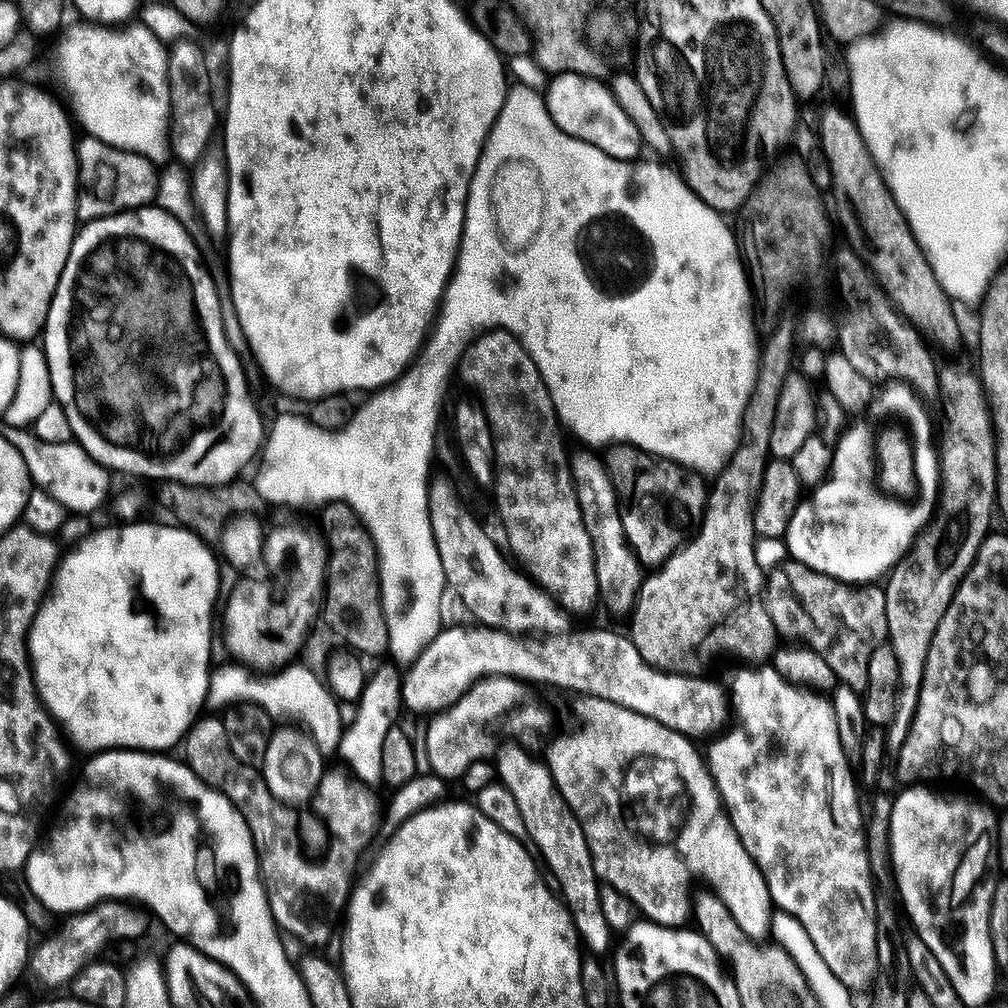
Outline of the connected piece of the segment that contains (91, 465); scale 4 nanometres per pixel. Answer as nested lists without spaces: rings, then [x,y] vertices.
[[[35,436],[29,437],[24,460],[28,462],[29,479],[39,489],[52,495],[69,513],[88,514],[98,509],[108,494],[111,473],[90,458],[75,441],[54,444],[46,443]]]

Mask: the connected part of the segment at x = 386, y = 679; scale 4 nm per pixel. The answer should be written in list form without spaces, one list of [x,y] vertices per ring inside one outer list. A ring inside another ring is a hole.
[[[393,663],[380,667],[373,675],[372,673],[365,681],[363,694],[357,701],[356,714],[351,722],[347,723],[344,734],[340,737],[338,749],[347,762],[347,769],[353,777],[367,787],[377,787],[382,779],[382,746],[388,730],[396,724],[396,714],[402,706],[403,677],[399,667]]]

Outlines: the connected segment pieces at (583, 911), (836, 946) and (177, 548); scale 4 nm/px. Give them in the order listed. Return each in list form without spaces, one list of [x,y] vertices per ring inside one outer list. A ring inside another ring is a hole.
[[[500,746],[496,750],[494,767],[499,783],[504,784],[506,790],[510,790],[510,794],[514,794],[518,814],[522,814],[524,835],[538,853],[543,867],[545,869],[548,867],[552,871],[551,879],[554,884],[556,879],[555,887],[564,905],[568,907],[568,913],[572,916],[583,947],[592,954],[601,954],[600,952],[606,951],[608,947],[609,951],[614,944],[614,933],[606,922],[606,914],[602,914],[600,905],[602,884],[596,878],[590,846],[586,842],[586,834],[578,818],[572,813],[558,790],[547,763],[543,759],[535,760],[524,748]]]
[[[744,666],[741,668],[744,669],[733,678],[732,688],[730,687],[730,704],[735,709],[734,718],[735,720],[737,718],[738,722],[736,727],[729,727],[723,734],[717,735],[713,739],[717,740],[709,746],[708,752],[706,748],[708,771],[722,797],[733,830],[738,834],[743,848],[747,850],[752,861],[759,866],[761,874],[766,878],[766,886],[770,890],[773,905],[801,923],[802,929],[809,934],[810,940],[814,942],[815,950],[818,950],[818,954],[826,962],[826,966],[833,971],[835,978],[838,978],[848,991],[852,994],[864,992],[875,982],[876,971],[880,972],[882,968],[879,955],[876,953],[875,883],[869,867],[864,814],[862,806],[860,808],[860,800],[856,797],[856,780],[852,777],[851,770],[853,767],[840,742],[832,701],[827,695],[813,689],[801,688],[799,684],[791,684],[785,676],[778,674],[771,666]]]
[[[124,522],[119,526],[120,528],[100,528],[97,530],[89,531],[88,535],[81,536],[79,540],[75,541],[71,545],[72,548],[63,553],[60,558],[59,564],[56,566],[56,572],[52,575],[51,585],[46,595],[40,601],[40,609],[36,611],[36,618],[32,621],[32,626],[28,631],[28,662],[32,665],[32,680],[36,683],[36,692],[40,695],[40,703],[48,712],[48,715],[52,717],[53,721],[57,725],[62,726],[64,724],[63,731],[68,731],[67,739],[77,744],[82,751],[88,752],[87,754],[95,754],[97,752],[106,752],[109,748],[119,748],[121,750],[135,750],[137,752],[154,752],[157,754],[163,753],[165,750],[172,750],[172,748],[181,743],[184,737],[188,735],[189,728],[196,723],[198,717],[201,715],[200,707],[205,707],[208,699],[208,687],[210,686],[210,678],[214,671],[214,665],[212,665],[212,615],[217,615],[218,604],[216,608],[216,599],[222,596],[220,591],[220,570],[222,567],[221,561],[218,559],[217,553],[211,552],[209,545],[205,541],[201,540],[199,536],[195,536],[188,528],[183,526],[177,526],[175,523],[169,522],[169,524],[140,524],[141,522]]]

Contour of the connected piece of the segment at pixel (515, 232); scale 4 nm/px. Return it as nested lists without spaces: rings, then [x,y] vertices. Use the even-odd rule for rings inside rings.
[[[508,91],[504,109],[490,130],[488,143],[480,155],[480,164],[472,175],[454,278],[448,282],[446,299],[438,309],[438,323],[430,332],[431,339],[440,340],[442,355],[459,358],[477,336],[502,326],[503,331],[513,332],[520,344],[528,349],[536,369],[542,374],[543,387],[552,393],[552,407],[556,409],[559,421],[584,443],[581,445],[631,444],[643,452],[662,454],[664,459],[675,460],[683,468],[702,470],[705,477],[715,477],[720,469],[727,466],[729,455],[736,451],[745,405],[751,401],[754,366],[760,363],[761,354],[759,347],[752,348],[754,296],[746,290],[746,264],[744,260],[736,260],[736,240],[728,236],[728,224],[724,221],[727,219],[714,212],[710,205],[698,202],[679,179],[672,180],[671,174],[654,162],[644,162],[644,180],[640,184],[624,184],[624,214],[608,212],[606,192],[600,192],[600,188],[580,192],[580,175],[584,166],[570,162],[570,158],[575,157],[576,140],[558,130],[546,114],[543,99],[538,98],[535,91]]]

